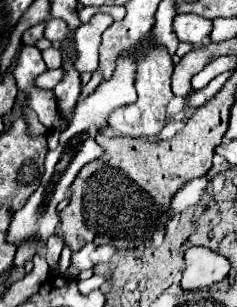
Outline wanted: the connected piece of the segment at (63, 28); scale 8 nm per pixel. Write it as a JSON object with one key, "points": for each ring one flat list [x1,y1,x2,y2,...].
{"points":[[50,19,50,21,48,21,46,31,44,31,44,37,46,37,46,39,50,39,52,43,58,43,58,41,62,41,66,35,68,35,68,25,64,25,64,21,60,21,60,19]]}

